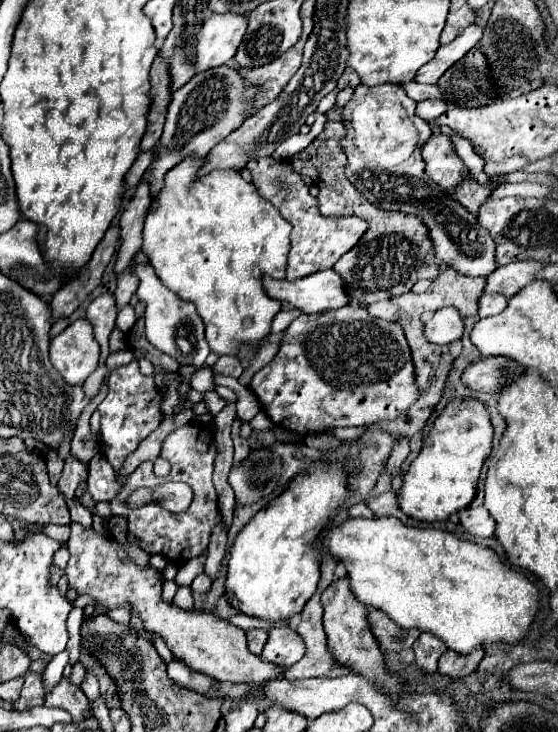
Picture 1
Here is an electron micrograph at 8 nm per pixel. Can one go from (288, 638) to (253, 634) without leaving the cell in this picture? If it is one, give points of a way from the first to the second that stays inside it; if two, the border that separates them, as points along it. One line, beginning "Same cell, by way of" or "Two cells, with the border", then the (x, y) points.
Two cells, with the border (260, 656), (262, 654), (264, 645), (266, 645), (267, 643), (269, 631)

